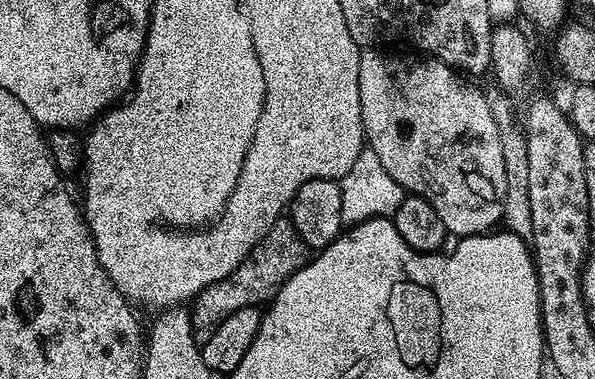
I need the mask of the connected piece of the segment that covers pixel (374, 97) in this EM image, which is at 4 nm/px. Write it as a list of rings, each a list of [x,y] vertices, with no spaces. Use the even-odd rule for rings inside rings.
[[[366,48],[362,50],[360,56],[360,108],[362,109],[362,128],[364,131],[365,141],[368,143],[369,149],[376,152],[376,156],[380,156],[380,164],[384,164],[384,169],[387,170],[388,176],[392,176],[392,180],[396,180],[396,184],[400,184],[402,189],[411,193],[419,194],[424,200],[428,200],[428,204],[432,204],[432,208],[436,208],[436,213],[440,215],[440,220],[444,220],[444,228],[451,234],[458,234],[459,239],[469,238],[472,234],[484,234],[495,229],[494,226],[503,221],[502,209],[506,206],[506,160],[508,157],[507,147],[502,141],[502,133],[498,131],[496,120],[492,116],[492,108],[490,107],[490,99],[485,93],[481,94],[476,87],[473,86],[473,81],[467,80],[459,71],[452,66],[447,66],[446,63],[438,61],[433,56],[421,56],[422,58],[405,58],[402,54],[385,54],[382,48]]]

